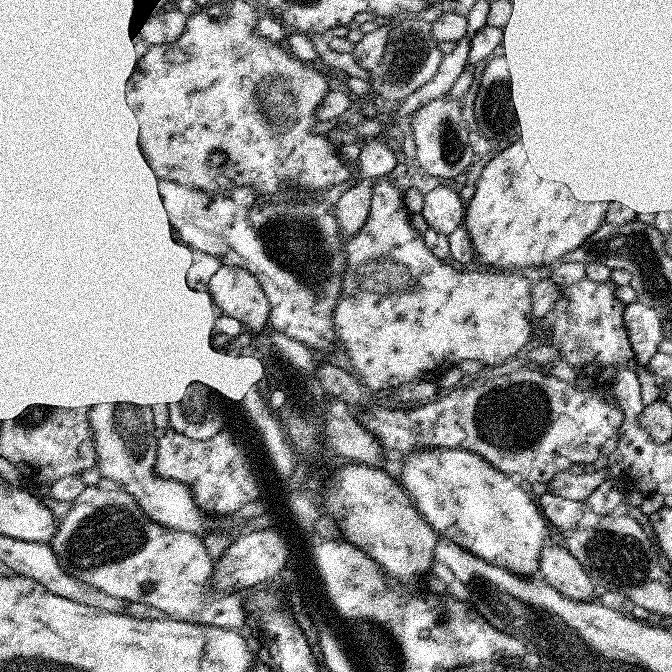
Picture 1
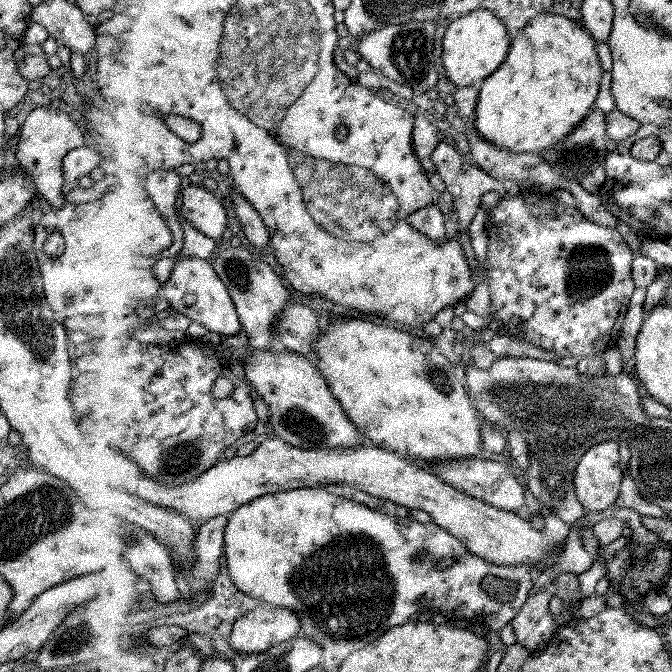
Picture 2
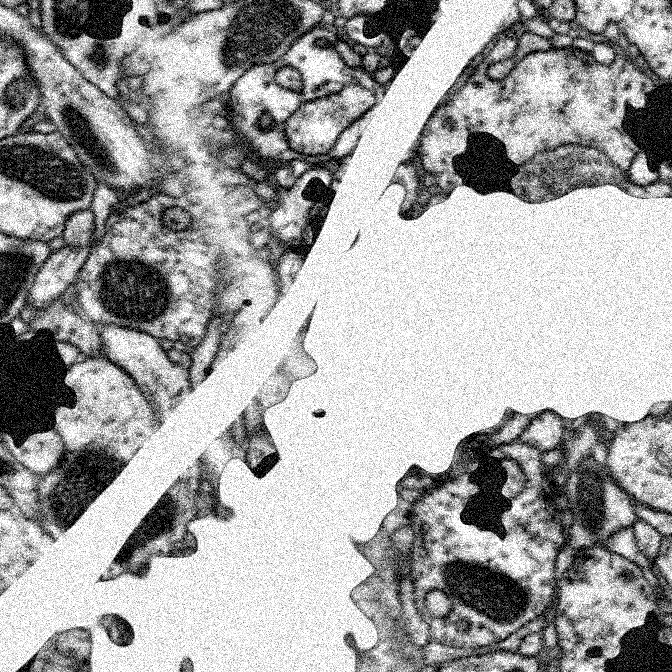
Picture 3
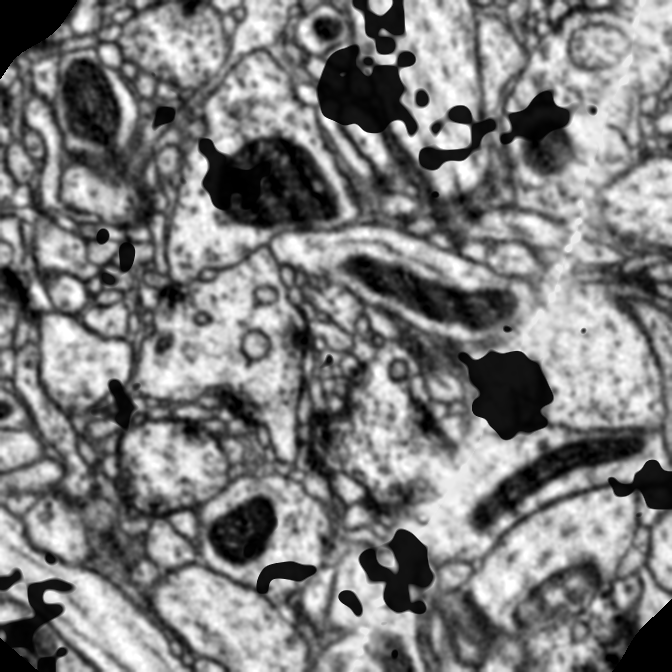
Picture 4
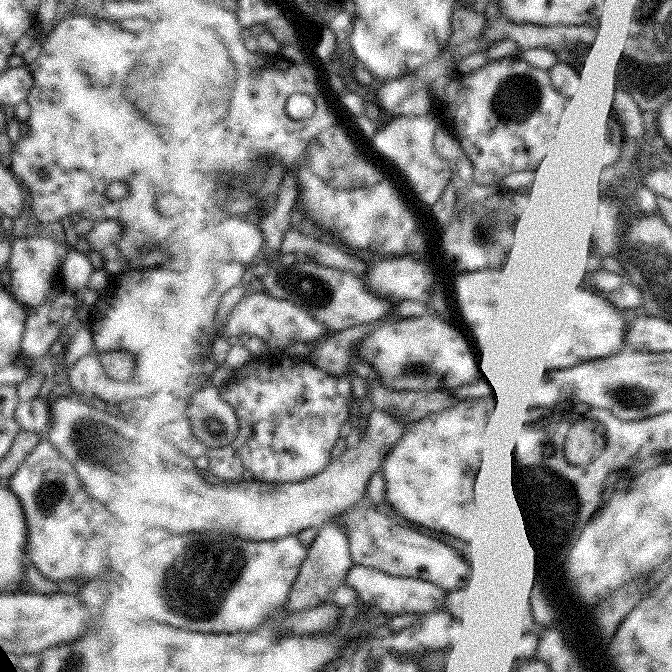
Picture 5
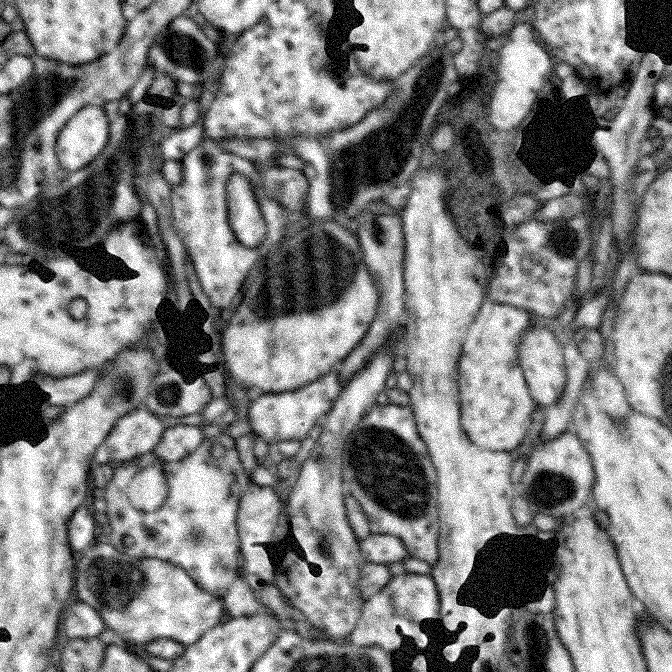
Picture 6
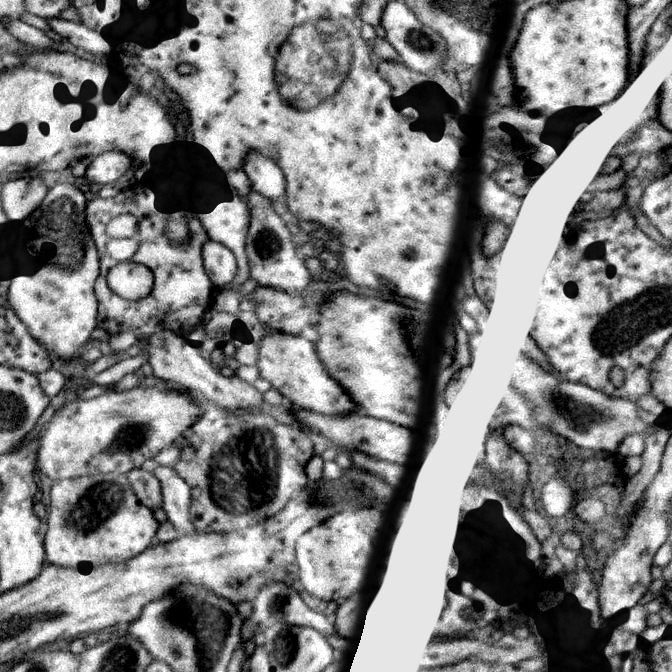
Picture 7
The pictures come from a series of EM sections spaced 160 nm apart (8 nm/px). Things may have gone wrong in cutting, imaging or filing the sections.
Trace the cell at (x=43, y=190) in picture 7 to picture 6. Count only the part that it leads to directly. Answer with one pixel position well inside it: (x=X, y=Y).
(x=83, y=622)

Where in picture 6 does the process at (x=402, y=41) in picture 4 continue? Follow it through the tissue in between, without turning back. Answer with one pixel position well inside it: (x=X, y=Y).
(x=72, y=19)

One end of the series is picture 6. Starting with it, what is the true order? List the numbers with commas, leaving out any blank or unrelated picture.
6, 7, 3, 2, 5, 1, 4

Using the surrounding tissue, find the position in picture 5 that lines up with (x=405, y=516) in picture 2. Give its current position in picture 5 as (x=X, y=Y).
(x=554, y=417)

